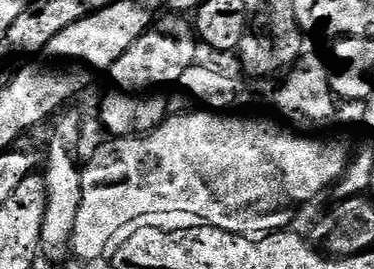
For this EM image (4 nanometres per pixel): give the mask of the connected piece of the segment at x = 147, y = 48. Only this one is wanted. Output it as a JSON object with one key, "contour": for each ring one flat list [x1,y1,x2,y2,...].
{"contour":[[185,16,168,17,162,22,154,21,146,34,139,36,139,40,135,40,135,44,131,44,131,48,127,48,127,52,123,52,123,56,119,56,119,60,115,60,115,64,107,71,109,86,113,91,101,102,101,122,110,130,110,135,118,138,144,136,157,129,170,113,165,93,172,86,176,87,183,72,187,72,187,68,191,68,198,61,199,39,194,23]]}

